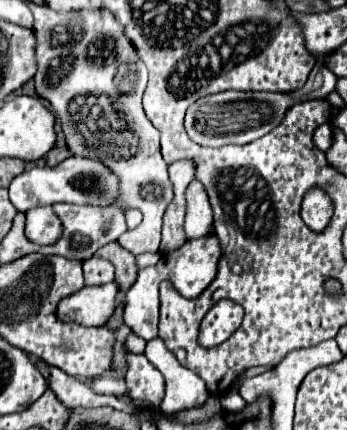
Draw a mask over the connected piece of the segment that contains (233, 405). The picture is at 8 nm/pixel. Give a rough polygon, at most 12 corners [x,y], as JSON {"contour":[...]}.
{"contour":[[237,391],[221,397],[221,407],[227,411],[239,411],[245,401]]}

